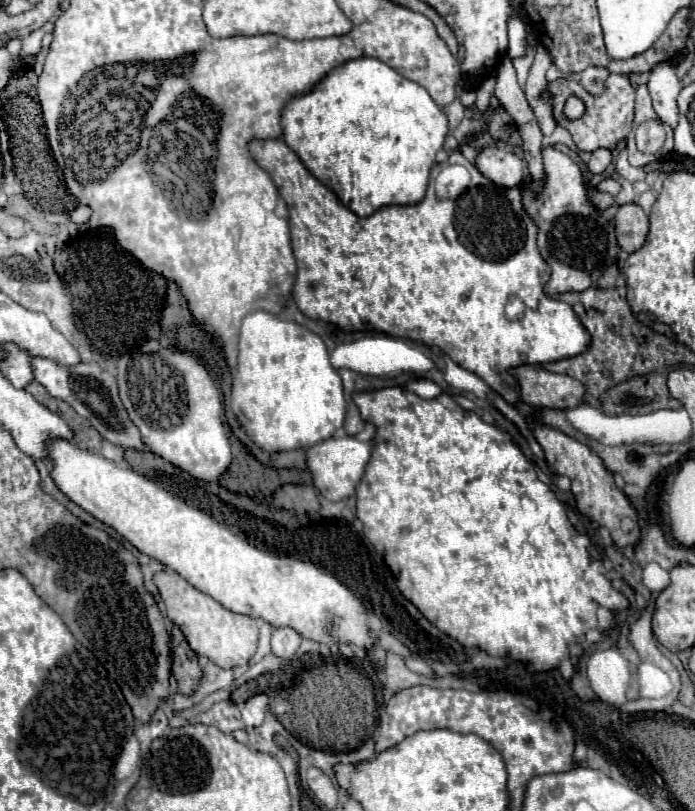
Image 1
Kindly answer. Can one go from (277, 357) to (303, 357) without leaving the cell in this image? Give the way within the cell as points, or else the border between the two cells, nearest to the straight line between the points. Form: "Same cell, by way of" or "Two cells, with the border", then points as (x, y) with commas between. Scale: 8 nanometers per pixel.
Same cell, by way of (285, 349), (309, 350)

